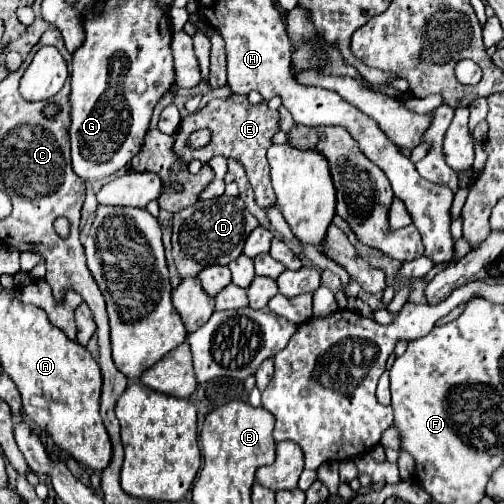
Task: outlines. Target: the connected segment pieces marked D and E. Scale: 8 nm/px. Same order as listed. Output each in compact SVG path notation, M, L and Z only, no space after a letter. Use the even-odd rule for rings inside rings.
M221 195L219 199L197 201L185 207L173 217L173 259L181 277L197 277L209 265L227 265L231 259L243 253L247 235L259 225L259 221L247 211L239 197Z
M233 93L227 99L211 99L203 109L199 109L193 115L187 115L181 121L181 127L175 133L173 153L185 163L189 163L193 159L199 159L199 161L207 163L215 155L235 159L237 163L243 165L243 169L247 173L247 179L249 179L249 183L255 191L257 205L261 209L267 209L267 207L275 205L275 193L273 193L273 187L271 187L271 177L269 177L269 167L267 167L265 153L267 153L267 147L271 145L271 137L279 131L279 121L281 121L279 111L269 109L265 101L259 103L259 105L251 105L247 101L247 95L235 95ZM203 127L209 127L213 131L211 143L207 147L195 149L195 151L185 147L185 141L187 141L189 133L193 133L197 129L203 129Z

